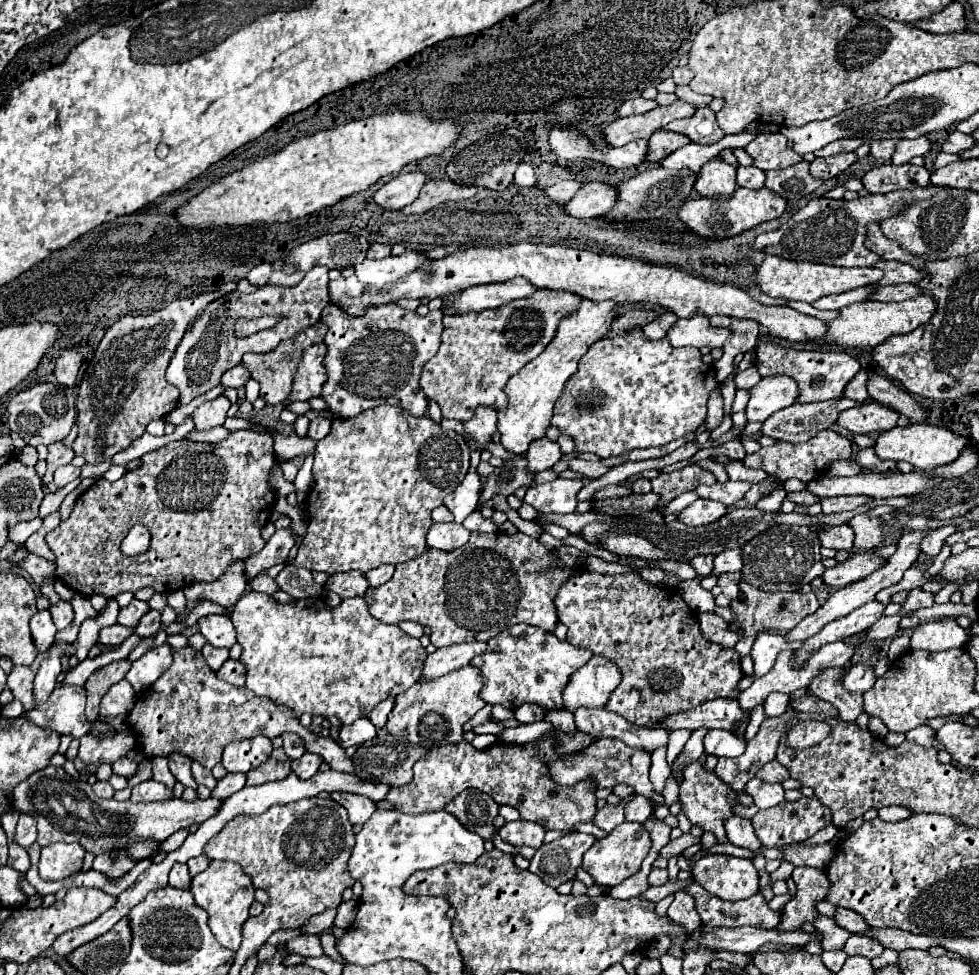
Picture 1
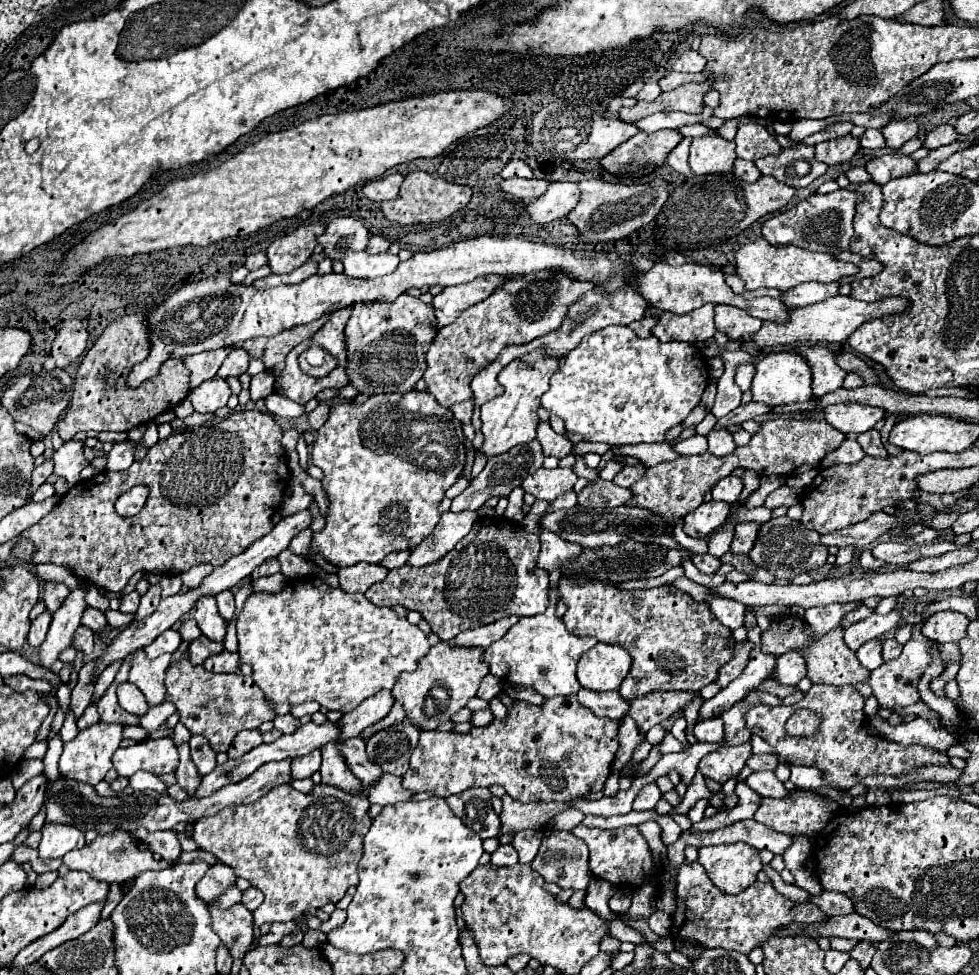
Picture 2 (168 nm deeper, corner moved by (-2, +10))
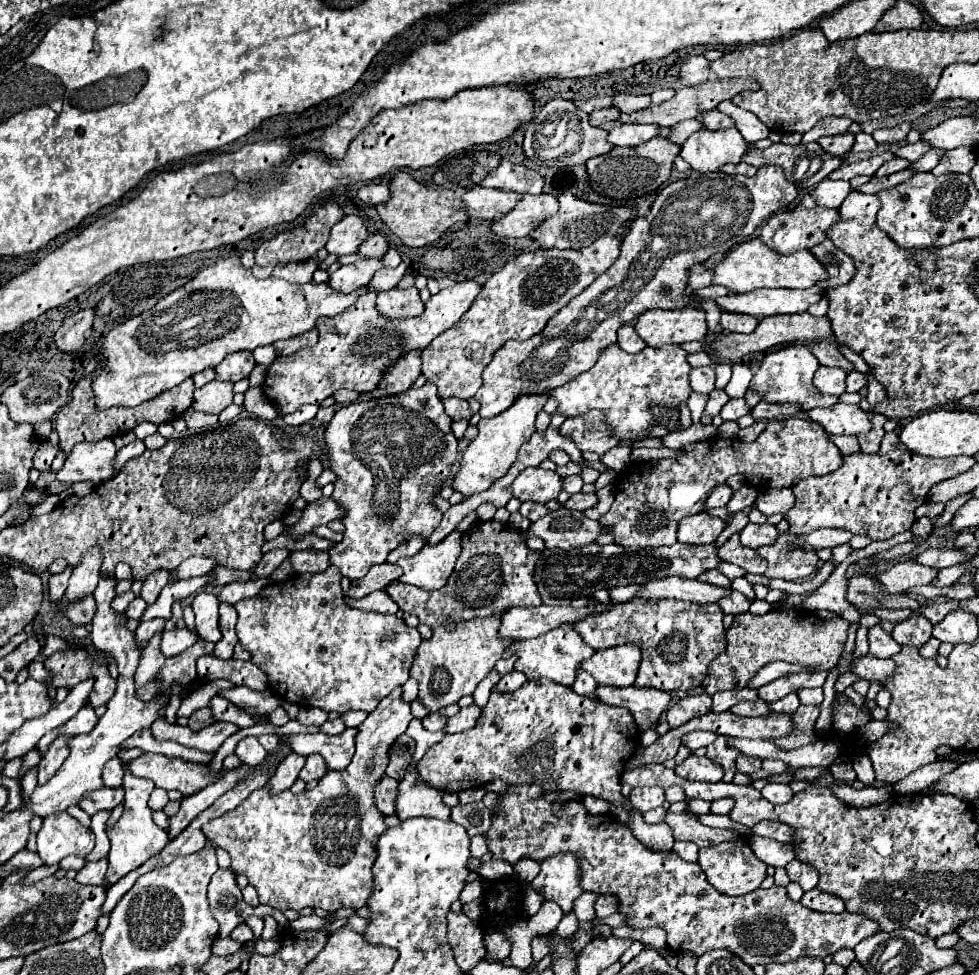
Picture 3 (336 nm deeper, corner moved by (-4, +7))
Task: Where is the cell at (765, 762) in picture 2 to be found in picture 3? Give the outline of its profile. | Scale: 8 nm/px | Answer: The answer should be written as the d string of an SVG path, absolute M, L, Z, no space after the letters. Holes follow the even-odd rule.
M740 755L740 757L736 757L736 771L744 773L744 775L750 775L750 773L754 773L754 771L760 769L760 763L762 763L762 761L756 759L756 757Z

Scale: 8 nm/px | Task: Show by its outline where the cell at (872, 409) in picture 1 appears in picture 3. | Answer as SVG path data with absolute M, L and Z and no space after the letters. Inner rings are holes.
M838 403L832 407L816 407L808 411L808 417L818 423L830 435L860 435L868 433L870 413L864 413L858 405Z

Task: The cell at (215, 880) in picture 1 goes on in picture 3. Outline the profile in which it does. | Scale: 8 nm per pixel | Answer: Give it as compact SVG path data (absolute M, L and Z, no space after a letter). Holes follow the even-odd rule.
M238 925L234 931L232 931L232 935L230 935L234 941L240 941L240 943L248 943L248 941L254 941L256 937L254 937L254 933L252 933L252 929L248 927L248 925Z

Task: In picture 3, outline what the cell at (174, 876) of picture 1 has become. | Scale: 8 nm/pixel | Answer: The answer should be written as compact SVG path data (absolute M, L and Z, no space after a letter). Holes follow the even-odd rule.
M124 765L122 787L126 791L126 795L124 795L124 813L116 821L116 825L106 831L108 839L112 843L112 849L110 849L110 855L108 855L108 885L106 885L106 889L110 885L114 885L116 881L120 881L120 877L128 875L132 869L146 863L150 857L158 855L168 843L168 833L152 821L152 809L148 807L148 797L154 791L154 783L148 781L148 779L134 777L128 771L128 765Z

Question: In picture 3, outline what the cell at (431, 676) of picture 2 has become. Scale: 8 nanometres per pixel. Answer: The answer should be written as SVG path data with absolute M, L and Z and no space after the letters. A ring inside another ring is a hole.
M508 609L492 617L478 617L474 621L456 623L452 631L440 625L432 629L430 639L422 639L420 649L416 651L416 661L412 661L410 675L418 679L418 699L430 709L430 713L436 713L440 707L456 703L464 695L472 695L476 685L494 669L496 661L506 657L506 649L512 643L512 639L502 639L498 635L498 627L506 611Z

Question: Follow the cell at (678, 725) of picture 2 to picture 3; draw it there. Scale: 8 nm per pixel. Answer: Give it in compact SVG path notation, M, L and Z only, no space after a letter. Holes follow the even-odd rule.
M706 693L694 697L682 697L678 703L668 707L666 721L670 727L678 727L680 723L686 723L694 717L702 717L708 711L712 711L712 697L708 697Z

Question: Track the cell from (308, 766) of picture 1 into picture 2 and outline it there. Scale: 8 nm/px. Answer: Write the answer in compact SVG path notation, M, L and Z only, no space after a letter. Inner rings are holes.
M314 750L302 758L292 758L292 778L310 778L322 762L322 752Z

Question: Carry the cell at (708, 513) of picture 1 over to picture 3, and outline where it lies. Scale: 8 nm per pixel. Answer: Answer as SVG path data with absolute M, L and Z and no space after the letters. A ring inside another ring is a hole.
M702 511L698 515L690 515L680 521L678 541L688 545L708 545L716 541L716 537L724 531L724 527L726 523L722 519Z

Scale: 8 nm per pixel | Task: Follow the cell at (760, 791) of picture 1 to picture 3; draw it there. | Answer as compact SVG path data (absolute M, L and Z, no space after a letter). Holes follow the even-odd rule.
M768 783L764 785L762 789L762 797L774 805L780 805L780 803L788 803L792 799L792 789L790 785L782 785L782 783Z

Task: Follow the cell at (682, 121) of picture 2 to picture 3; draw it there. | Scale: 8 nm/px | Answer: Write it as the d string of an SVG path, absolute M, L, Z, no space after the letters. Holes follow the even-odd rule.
M618 125L610 129L608 141L616 147L636 147L658 135L658 125Z

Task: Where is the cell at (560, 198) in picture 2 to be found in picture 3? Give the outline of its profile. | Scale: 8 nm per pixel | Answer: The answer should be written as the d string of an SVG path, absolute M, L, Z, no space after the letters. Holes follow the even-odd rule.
M524 195L510 213L492 223L492 231L500 239L528 237L532 229L536 229L544 219L552 217L556 211L558 201L554 195Z

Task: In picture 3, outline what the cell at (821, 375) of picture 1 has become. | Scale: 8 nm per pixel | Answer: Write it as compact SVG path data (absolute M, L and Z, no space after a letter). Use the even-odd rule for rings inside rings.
M818 367L814 375L814 387L820 393L842 395L846 389L846 371L836 367Z

